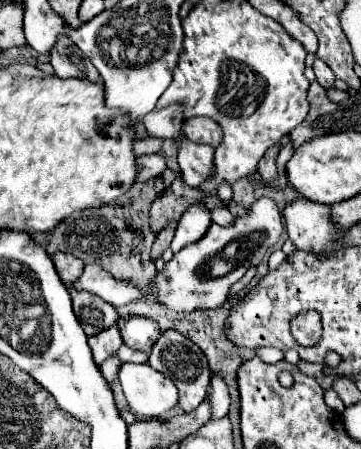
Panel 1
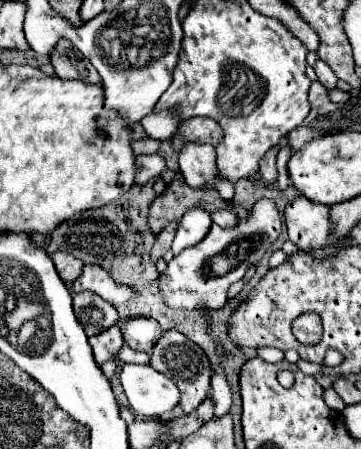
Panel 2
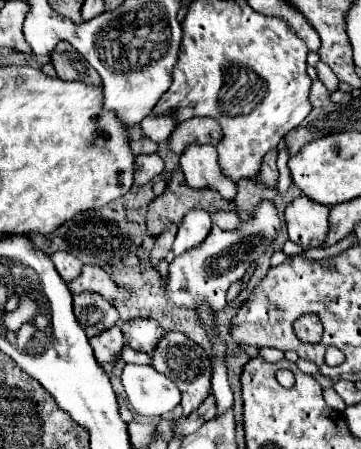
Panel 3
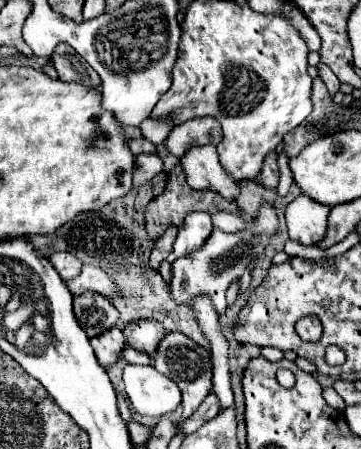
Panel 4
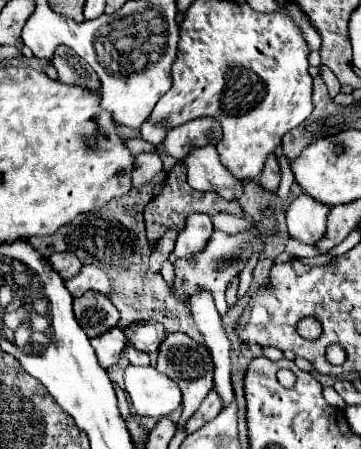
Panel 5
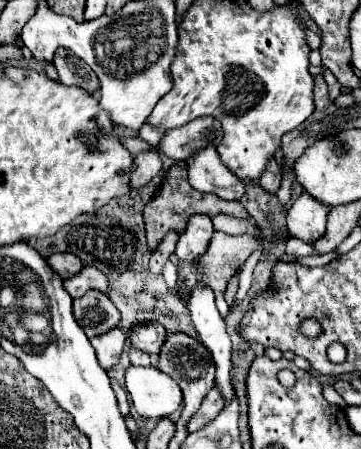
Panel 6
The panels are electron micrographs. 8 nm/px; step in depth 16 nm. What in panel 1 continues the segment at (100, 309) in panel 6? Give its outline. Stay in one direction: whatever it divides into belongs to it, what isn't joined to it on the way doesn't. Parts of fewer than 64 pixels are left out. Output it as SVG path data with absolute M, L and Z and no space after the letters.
M70 288L70 296L74 304L74 314L82 324L86 336L94 336L104 328L116 324L118 312L108 302L100 300L98 296L92 296L90 292L76 292L74 288Z

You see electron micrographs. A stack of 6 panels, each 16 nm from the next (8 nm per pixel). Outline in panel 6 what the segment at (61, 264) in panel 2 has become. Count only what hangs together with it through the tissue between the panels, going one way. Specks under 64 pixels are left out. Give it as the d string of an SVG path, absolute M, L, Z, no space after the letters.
M68 252L52 254L52 256L48 258L48 264L52 266L52 270L54 270L56 274L62 276L62 280L76 276L76 274L80 272L80 268L82 268L82 262L80 262L76 256L68 254Z

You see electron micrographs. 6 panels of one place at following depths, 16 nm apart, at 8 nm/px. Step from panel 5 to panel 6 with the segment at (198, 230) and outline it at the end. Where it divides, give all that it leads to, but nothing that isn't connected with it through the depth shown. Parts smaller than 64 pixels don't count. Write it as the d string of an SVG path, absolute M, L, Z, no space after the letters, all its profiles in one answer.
M192 216L188 220L188 228L178 238L174 254L180 260L192 262L208 246L212 232L214 232L214 228L212 228L212 220L208 216Z

